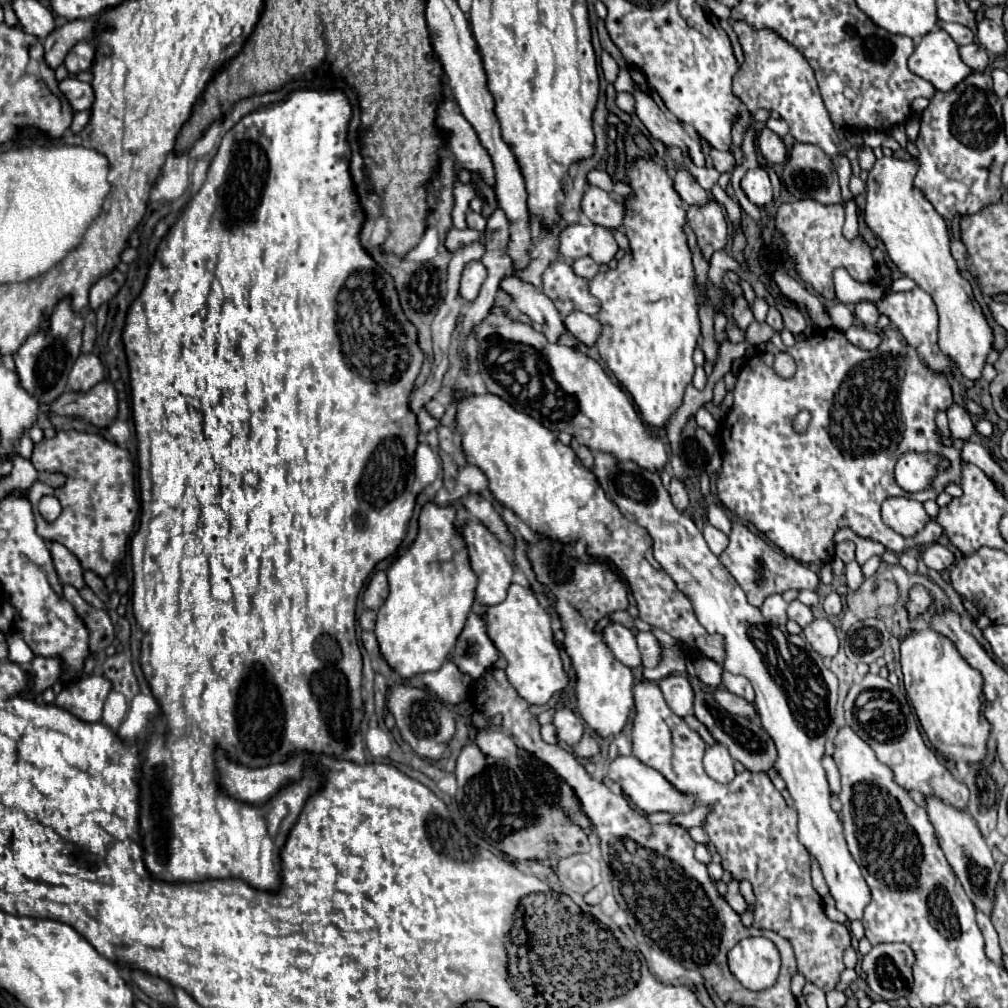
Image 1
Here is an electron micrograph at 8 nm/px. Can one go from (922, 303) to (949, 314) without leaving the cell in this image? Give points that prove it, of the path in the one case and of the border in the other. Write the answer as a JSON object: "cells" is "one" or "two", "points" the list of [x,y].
{"cells":"two","points":[[917,288],[926,291],[936,304],[939,315],[938,343],[942,353],[948,355],[956,363],[959,369],[958,375]]}

